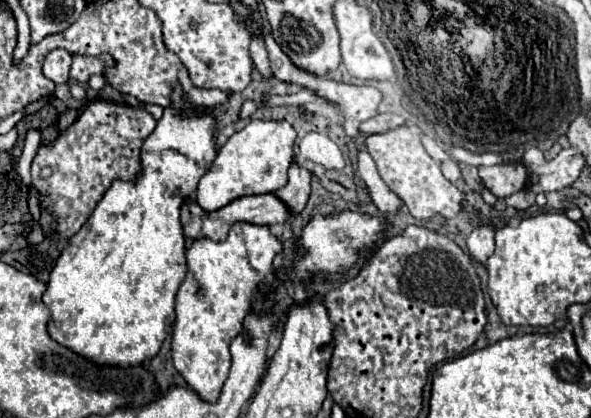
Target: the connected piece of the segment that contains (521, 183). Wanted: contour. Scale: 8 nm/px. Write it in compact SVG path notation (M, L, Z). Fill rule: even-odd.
M508 163L508 165L480 167L480 181L482 181L484 189L498 199L490 207L496 211L504 211L506 209L504 199L526 189L530 175L522 163Z

